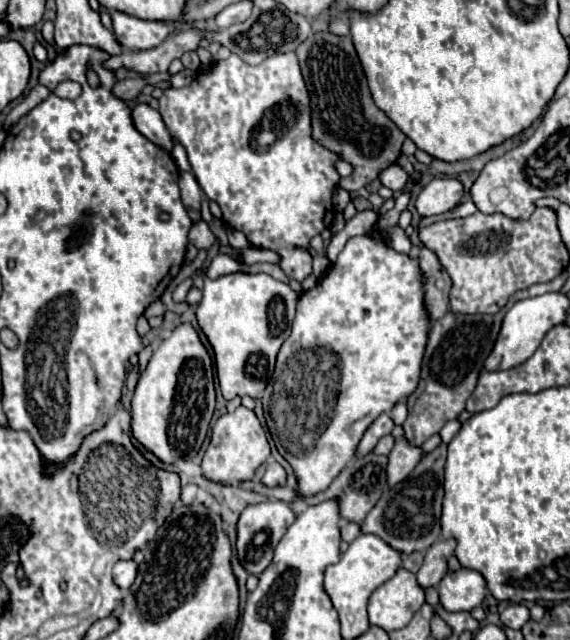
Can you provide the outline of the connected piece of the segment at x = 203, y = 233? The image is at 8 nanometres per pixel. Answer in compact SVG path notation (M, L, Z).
M199 221L199 223L195 223L195 225L191 227L189 239L191 239L191 243L193 243L197 249L209 249L209 247L217 241L217 237L211 233L211 229L207 227L205 221Z

